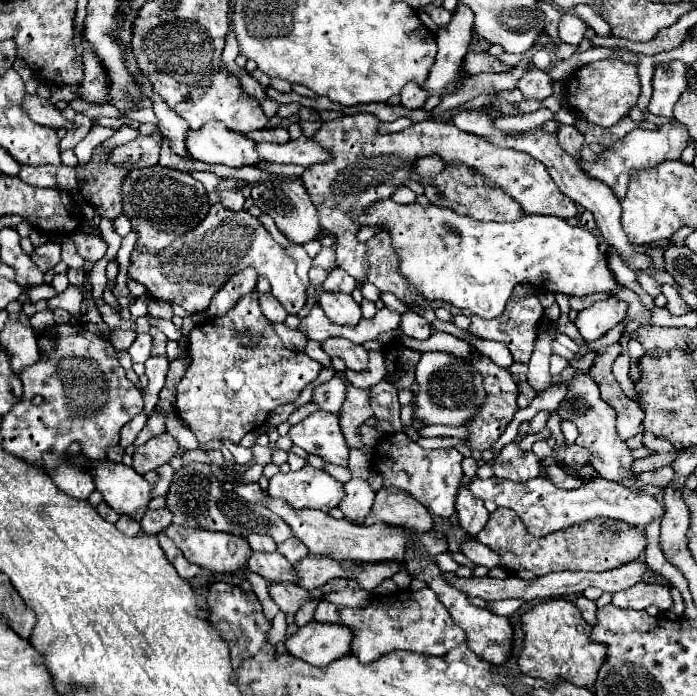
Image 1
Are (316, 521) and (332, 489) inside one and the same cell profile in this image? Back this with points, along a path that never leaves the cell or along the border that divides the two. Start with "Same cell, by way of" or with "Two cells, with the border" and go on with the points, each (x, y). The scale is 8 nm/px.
Two cells, with the border (265, 493), (271, 497), (285, 500), (296, 510), (320, 509), (322, 512), (329, 512)

